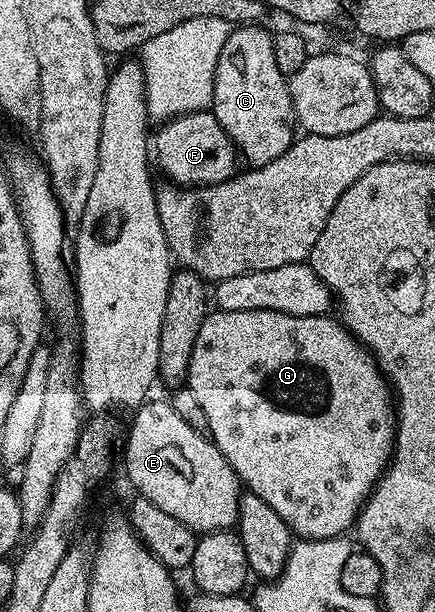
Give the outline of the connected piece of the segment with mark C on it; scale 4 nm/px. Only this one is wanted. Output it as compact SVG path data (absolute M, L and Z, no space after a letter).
M240 25L227 32L216 66L210 110L222 125L222 129L226 129L226 133L232 138L237 152L252 162L249 164L261 167L282 157L282 153L290 149L290 145L294 142L294 134L292 135L294 116L288 81L278 69L278 61L274 61L272 35L264 32L260 25Z

